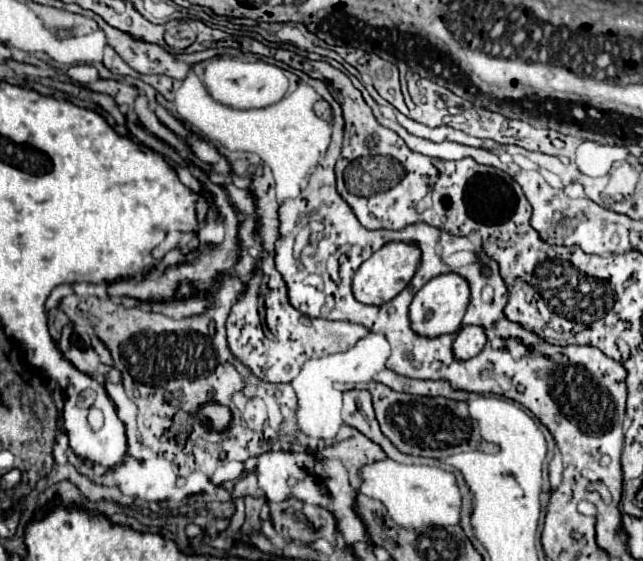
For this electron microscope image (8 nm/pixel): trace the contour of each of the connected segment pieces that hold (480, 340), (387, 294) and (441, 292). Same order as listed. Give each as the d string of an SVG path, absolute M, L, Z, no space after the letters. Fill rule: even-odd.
M466 325L464 329L458 331L458 337L454 341L454 355L456 359L470 359L482 351L486 343L486 333L484 327L480 325Z
M390 241L382 249L374 251L368 261L364 261L352 281L354 297L364 305L384 305L394 299L402 289L406 289L420 265L420 247L416 243Z
M442 273L434 279L430 279L412 299L410 305L410 321L412 329L418 335L426 337L438 337L444 333L456 333L460 329L462 317L466 313L466 307L470 303L470 287L466 279L458 273Z

